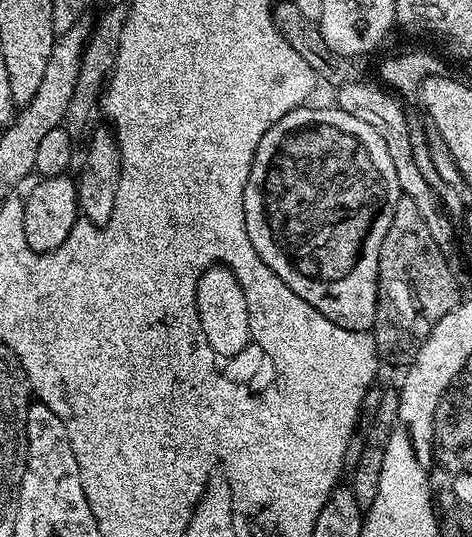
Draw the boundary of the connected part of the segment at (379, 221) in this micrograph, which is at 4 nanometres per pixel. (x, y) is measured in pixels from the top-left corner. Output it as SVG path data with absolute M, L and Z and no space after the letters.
M336 106L309 107L296 108L279 118L279 122L263 134L255 150L243 194L247 238L251 238L255 254L259 254L266 266L279 274L303 302L315 306L315 310L335 326L369 332L377 313L379 246L383 246L383 238L387 238L395 202L402 196L399 178L395 178L387 142L383 142L371 126Z

